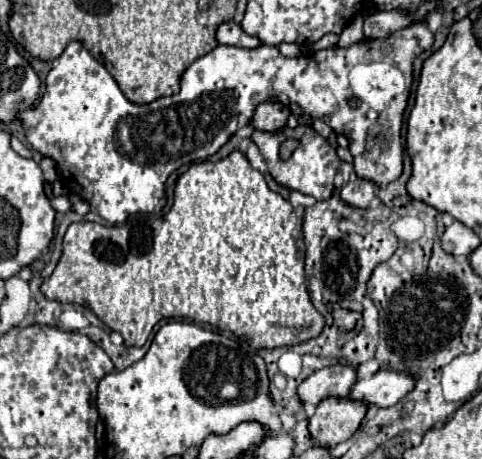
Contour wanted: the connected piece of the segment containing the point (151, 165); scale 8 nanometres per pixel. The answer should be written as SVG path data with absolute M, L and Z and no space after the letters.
M420 22L398 30L388 38L363 39L348 48L338 46L298 58L282 56L276 46L260 46L254 50L238 46L218 46L188 66L188 70L182 74L182 88L178 94L158 98L150 104L140 106L130 102L120 92L116 80L100 62L90 56L90 52L80 42L70 42L58 58L58 64L54 64L54 68L48 72L46 92L40 104L36 108L20 112L18 118L32 148L56 162L68 190L82 196L110 224L124 222L126 216L136 212L160 212L166 206L168 176L196 158L206 160L208 156L216 154L236 130L248 126L254 108L264 100L288 106L294 116L306 114L324 120L336 134L342 134L350 140L356 174L360 178L376 182L378 186L386 186L402 174L400 128L402 114L408 104L408 94L398 94L388 102L384 110L374 110L352 90L358 90L358 94L362 96L362 90L370 90L370 84L366 86L366 82L378 82L374 88L380 88L380 92L390 92L392 88L396 88L396 92L402 92L404 88L409 90L413 81L414 58L432 48L432 44L434 34L430 32L426 22Z

